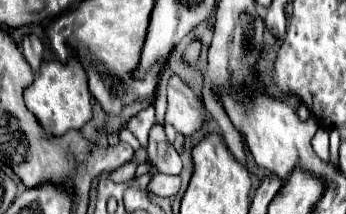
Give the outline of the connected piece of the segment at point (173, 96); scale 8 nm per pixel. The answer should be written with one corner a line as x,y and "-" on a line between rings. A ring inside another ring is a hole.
178,79
168,83
168,111
164,119
184,137
192,137
208,121
204,105
196,93

